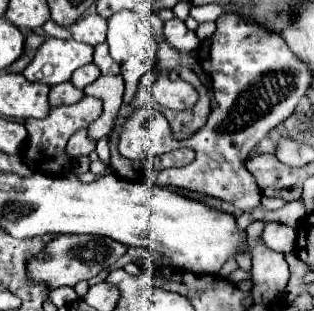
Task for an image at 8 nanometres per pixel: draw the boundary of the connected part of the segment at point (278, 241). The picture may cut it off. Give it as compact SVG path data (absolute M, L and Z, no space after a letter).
M266 223L258 241L272 251L290 255L296 251L296 227L282 223Z

